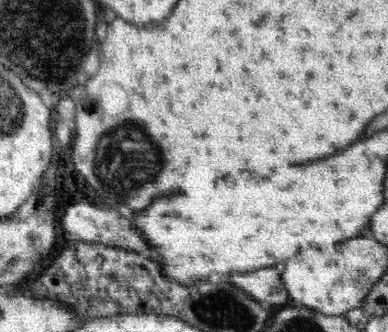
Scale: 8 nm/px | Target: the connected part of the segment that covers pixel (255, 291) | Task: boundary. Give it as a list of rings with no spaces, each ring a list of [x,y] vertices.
[[[266,267],[254,273],[234,273],[230,275],[232,284],[238,285],[246,294],[264,305],[282,305],[288,299],[288,291],[282,283],[280,271],[274,267]]]

